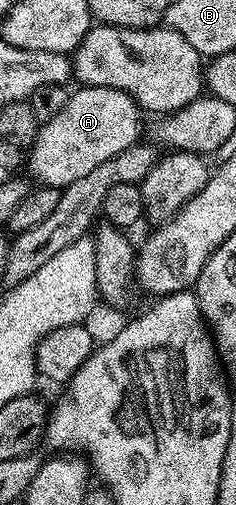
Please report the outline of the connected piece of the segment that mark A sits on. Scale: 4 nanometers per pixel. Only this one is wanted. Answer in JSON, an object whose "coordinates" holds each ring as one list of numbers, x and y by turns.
{"coordinates":[[81,86,67,100,67,108,51,120,40,123,37,139,27,155,28,173,40,185,64,188,88,176,98,164,119,156,127,148,138,145,143,111,137,102,115,88]]}

